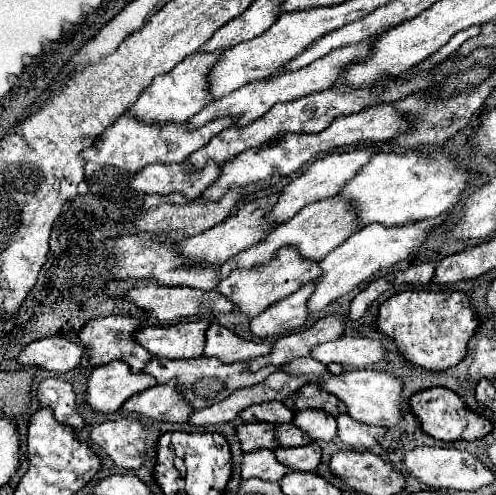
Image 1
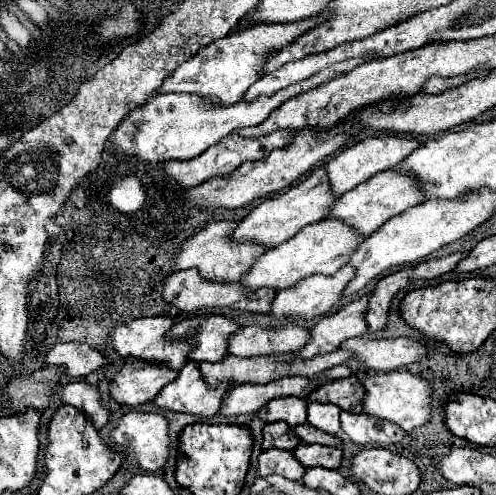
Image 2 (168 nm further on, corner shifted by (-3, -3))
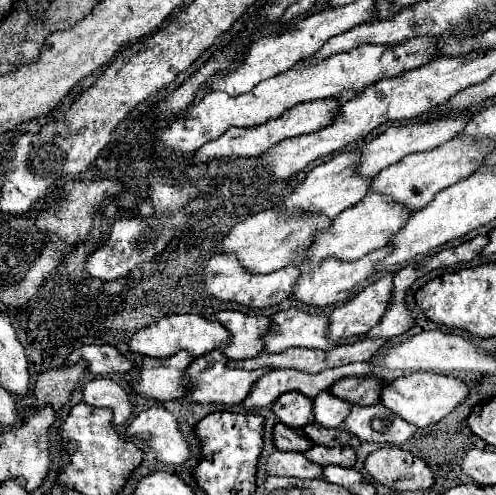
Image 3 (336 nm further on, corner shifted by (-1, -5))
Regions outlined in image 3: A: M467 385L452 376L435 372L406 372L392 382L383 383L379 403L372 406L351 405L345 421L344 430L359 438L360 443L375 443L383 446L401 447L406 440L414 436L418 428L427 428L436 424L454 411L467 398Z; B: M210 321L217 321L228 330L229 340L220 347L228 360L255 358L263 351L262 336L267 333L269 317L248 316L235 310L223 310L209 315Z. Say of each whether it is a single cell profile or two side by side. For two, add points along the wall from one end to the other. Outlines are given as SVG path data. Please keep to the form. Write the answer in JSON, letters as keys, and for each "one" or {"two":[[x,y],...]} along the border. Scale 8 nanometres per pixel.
{"A":{"two":[[379,403],[399,416],[418,427]]},"B":"one"}

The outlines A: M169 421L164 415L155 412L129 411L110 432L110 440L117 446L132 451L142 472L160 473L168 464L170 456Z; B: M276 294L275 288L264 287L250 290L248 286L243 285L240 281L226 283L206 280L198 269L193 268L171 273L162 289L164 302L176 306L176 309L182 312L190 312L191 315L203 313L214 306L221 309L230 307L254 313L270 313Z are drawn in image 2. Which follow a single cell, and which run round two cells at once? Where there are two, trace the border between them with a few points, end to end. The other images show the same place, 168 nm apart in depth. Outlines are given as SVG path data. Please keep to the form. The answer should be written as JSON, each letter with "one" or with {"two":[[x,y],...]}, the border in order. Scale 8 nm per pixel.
{"A":"one","B":"one"}

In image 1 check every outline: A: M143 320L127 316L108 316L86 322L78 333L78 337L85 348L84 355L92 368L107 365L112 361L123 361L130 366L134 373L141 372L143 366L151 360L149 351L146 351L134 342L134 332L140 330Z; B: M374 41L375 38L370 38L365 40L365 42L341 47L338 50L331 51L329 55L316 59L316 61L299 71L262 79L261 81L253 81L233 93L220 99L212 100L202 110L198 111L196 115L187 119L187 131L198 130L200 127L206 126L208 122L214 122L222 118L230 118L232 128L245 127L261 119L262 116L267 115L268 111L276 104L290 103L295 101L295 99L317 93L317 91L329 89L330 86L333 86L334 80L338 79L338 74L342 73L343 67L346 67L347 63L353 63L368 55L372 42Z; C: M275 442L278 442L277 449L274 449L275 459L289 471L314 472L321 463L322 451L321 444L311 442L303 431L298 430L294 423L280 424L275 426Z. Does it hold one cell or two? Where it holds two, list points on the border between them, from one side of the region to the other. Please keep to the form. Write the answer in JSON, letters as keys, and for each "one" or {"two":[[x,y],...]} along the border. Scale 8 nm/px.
{"A":"one","B":"one","C":{"two":[[310,442],[299,446],[279,447]]}}

